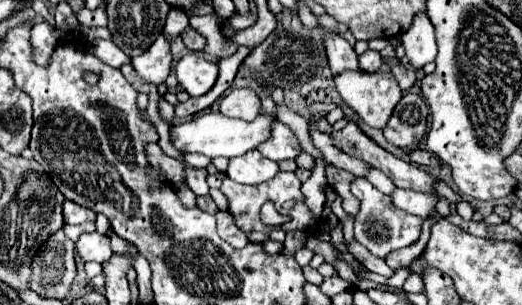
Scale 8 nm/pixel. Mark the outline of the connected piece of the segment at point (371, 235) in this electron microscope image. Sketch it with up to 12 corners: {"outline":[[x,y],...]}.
{"outline":[[362,177],[354,239],[372,255],[418,241],[422,219],[396,209]]}

